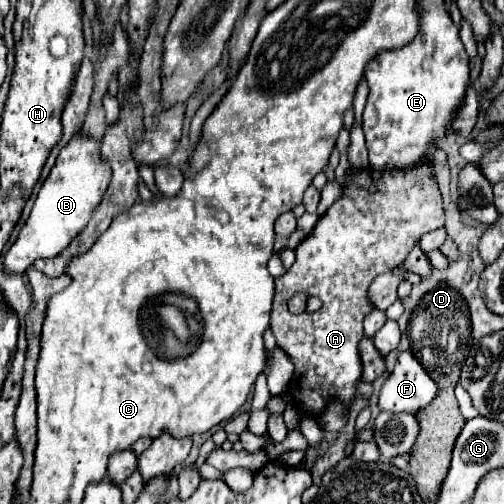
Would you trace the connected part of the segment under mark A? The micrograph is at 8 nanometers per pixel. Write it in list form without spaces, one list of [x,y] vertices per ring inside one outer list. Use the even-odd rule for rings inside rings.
[[[430,164],[412,170],[400,172],[376,172],[372,168],[354,172],[344,188],[344,196],[334,202],[324,216],[320,216],[316,228],[306,236],[294,250],[296,260],[290,270],[276,278],[276,296],[272,304],[272,332],[276,336],[278,348],[292,360],[294,374],[288,386],[291,403],[298,407],[304,416],[320,418],[334,402],[342,404],[344,414],[350,412],[356,388],[362,382],[362,360],[358,344],[364,338],[362,320],[374,310],[368,300],[368,284],[378,274],[388,272],[390,268],[404,262],[410,250],[418,244],[420,236],[444,226],[444,208],[434,170]],[[296,292],[306,292],[322,300],[322,308],[306,314],[290,314],[288,298]]]

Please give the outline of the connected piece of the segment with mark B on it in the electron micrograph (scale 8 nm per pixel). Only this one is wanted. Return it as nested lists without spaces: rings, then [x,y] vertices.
[[[76,134],[60,152],[50,176],[42,184],[30,218],[22,226],[16,242],[4,256],[6,272],[26,272],[36,258],[52,258],[68,248],[80,230],[86,228],[92,212],[108,188],[110,170],[100,160],[100,142],[90,136]]]

